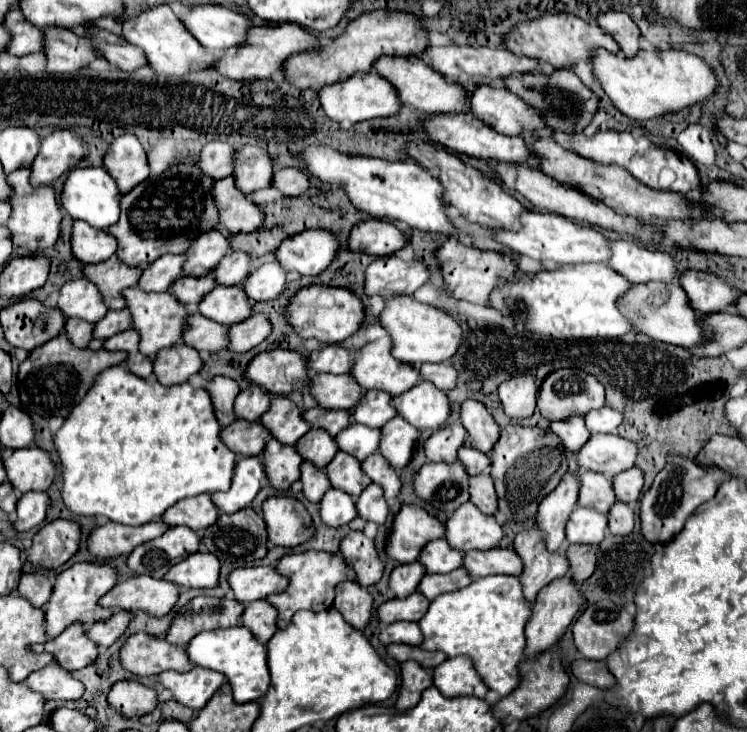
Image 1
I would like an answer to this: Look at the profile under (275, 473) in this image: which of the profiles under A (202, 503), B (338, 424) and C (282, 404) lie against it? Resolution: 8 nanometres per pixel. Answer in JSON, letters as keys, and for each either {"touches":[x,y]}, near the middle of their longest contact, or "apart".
{"A":"apart","B":"apart","C":{"touches":[282,442]}}

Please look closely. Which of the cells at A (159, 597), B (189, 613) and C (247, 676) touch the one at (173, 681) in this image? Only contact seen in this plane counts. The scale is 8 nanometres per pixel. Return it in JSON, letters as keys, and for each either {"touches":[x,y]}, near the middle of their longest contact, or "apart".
{"A":"apart","B":"apart","C":{"touches":[212,669]}}

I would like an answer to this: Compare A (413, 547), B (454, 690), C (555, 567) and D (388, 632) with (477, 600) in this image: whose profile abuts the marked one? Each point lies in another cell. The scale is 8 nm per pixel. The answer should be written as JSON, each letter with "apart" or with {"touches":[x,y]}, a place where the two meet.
{"A":"apart","B":{"touches":[475,667]},"C":{"touches":[523,591]},"D":{"touches":[421,632]}}

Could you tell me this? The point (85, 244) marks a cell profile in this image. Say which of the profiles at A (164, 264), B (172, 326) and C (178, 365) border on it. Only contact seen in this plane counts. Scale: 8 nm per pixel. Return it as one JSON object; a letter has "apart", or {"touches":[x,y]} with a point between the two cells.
{"A":"apart","B":"apart","C":"apart"}

